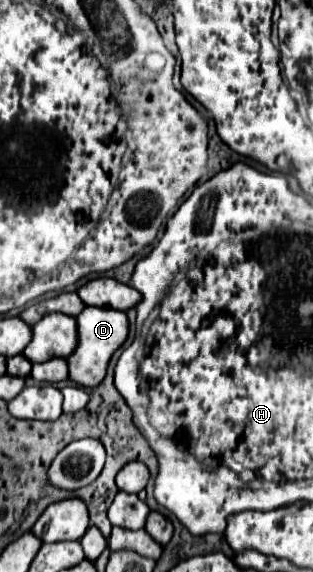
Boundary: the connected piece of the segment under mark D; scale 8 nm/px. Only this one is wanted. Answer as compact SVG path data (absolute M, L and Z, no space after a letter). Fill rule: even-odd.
M86 307L82 315L76 317L76 323L78 323L78 345L74 353L66 357L68 373L70 373L70 379L82 387L96 387L106 375L110 357L126 341L128 319L124 311L106 309L106 307Z

